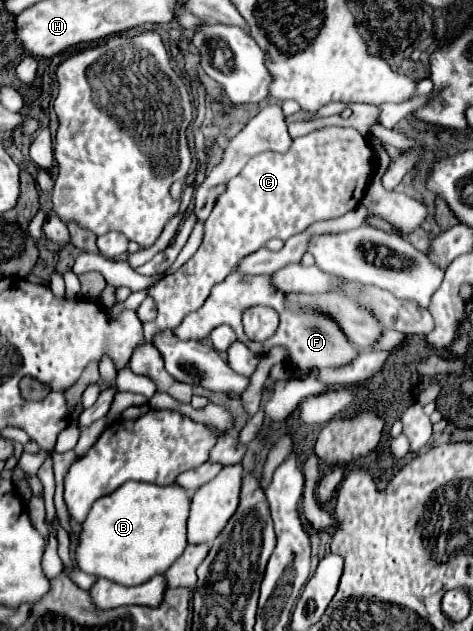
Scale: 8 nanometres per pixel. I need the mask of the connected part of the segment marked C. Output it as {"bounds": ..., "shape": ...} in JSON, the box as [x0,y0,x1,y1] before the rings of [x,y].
{"bounds":[144,128,374,342],"shape":[[[324,128],[318,132],[310,132],[302,138],[296,138],[292,142],[292,148],[284,154],[278,152],[264,152],[250,158],[250,162],[244,166],[244,170],[232,178],[226,192],[218,198],[210,218],[206,220],[206,232],[200,248],[194,252],[194,256],[182,264],[176,272],[164,276],[158,284],[154,284],[148,290],[148,296],[156,302],[158,316],[156,320],[144,324],[144,338],[146,342],[152,342],[152,336],[164,330],[174,330],[182,318],[194,310],[198,310],[204,300],[210,294],[210,288],[216,282],[222,282],[236,264],[262,248],[268,240],[280,238],[288,240],[290,236],[306,230],[310,224],[318,220],[330,220],[338,218],[358,206],[358,198],[364,196],[366,184],[374,170],[374,152],[370,144],[364,144],[364,136],[356,128]]]}

